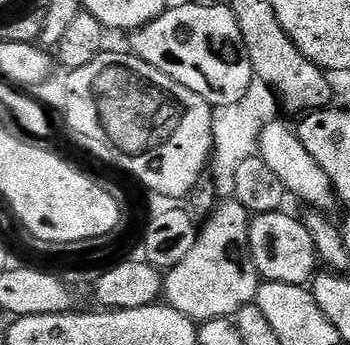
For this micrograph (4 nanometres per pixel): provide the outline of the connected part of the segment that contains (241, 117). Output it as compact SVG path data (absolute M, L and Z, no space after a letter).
M253 79L246 95L235 104L218 106L213 109L211 128L213 142L212 173L213 191L222 198L232 197L234 190L233 168L253 158L259 151L261 130L264 123L273 121L280 112L277 96L264 81Z

